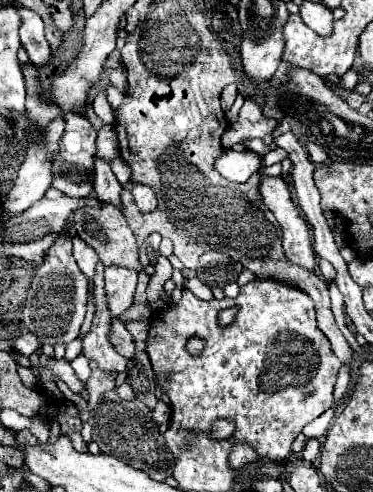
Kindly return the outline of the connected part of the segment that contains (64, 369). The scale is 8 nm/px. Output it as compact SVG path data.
M38 351L38 359L40 359L42 367L50 369L50 371L52 371L58 379L62 379L74 393L86 391L86 385L76 377L74 369L70 367L70 361L66 361L66 359L56 359L56 357L48 357L48 355L44 355L44 353L40 353L40 351Z

